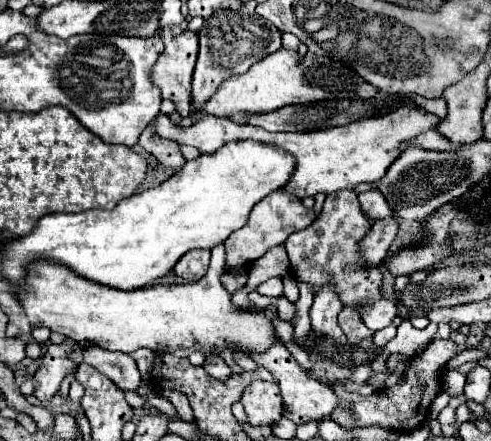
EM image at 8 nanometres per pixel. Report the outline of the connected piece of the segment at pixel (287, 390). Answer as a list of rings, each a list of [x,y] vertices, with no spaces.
[[[274,340],[274,344],[264,352],[264,354],[256,354],[248,352],[248,356],[262,368],[266,368],[280,384],[282,390],[282,398],[284,398],[284,416],[288,416],[292,422],[300,424],[300,422],[308,422],[308,420],[320,420],[320,418],[328,418],[330,412],[336,406],[350,406],[348,402],[340,402],[334,394],[334,390],[330,386],[322,386],[320,382],[316,382],[296,360],[294,356],[286,350],[286,346],[278,340]]]

